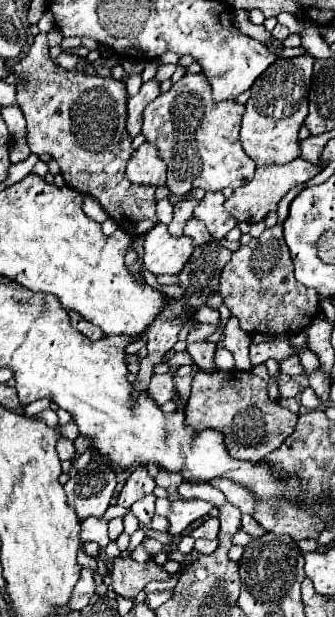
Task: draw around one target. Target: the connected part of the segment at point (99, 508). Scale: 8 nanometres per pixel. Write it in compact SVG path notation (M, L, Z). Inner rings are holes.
M92 458L74 478L64 484L68 504L76 508L78 518L100 518L110 506L114 488L116 472L102 458Z

